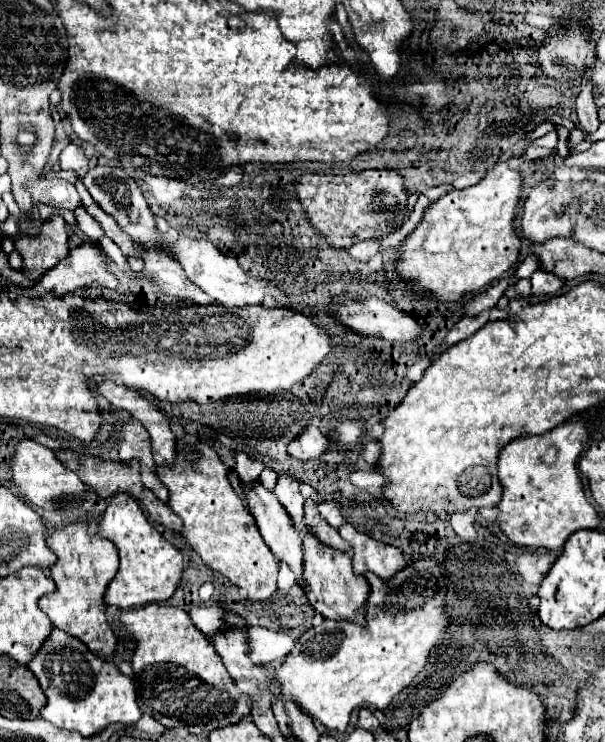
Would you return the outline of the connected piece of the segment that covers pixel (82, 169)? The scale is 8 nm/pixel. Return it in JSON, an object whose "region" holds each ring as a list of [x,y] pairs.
{"region":[[[68,144],[64,148],[64,152],[60,154],[60,168],[74,170],[80,178],[88,172],[88,158],[84,156],[84,152],[78,144]]]}

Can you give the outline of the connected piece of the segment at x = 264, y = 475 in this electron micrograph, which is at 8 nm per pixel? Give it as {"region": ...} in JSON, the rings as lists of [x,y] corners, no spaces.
{"region":[[[266,467],[259,476],[262,485],[266,490],[274,491],[274,486],[277,482],[277,474],[271,467]]]}

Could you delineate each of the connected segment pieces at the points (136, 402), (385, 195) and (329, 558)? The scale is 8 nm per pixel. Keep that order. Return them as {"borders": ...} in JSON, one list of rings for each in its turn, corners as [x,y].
{"borders":[[[[114,382],[100,384],[98,394],[102,394],[112,406],[128,412],[130,416],[134,416],[136,420],[142,422],[142,426],[150,434],[152,456],[154,456],[156,464],[166,466],[166,464],[174,462],[174,442],[176,442],[176,438],[170,430],[168,418],[164,416],[164,412],[158,406],[154,406],[142,394],[138,394],[138,392],[134,392],[126,386],[118,386]]],[[[364,170],[350,172],[340,178],[330,180],[320,174],[302,174],[294,182],[296,200],[302,204],[310,226],[324,236],[330,246],[350,248],[362,240],[380,240],[402,228],[406,220],[408,194],[400,172]]],[[[312,532],[304,534],[302,548],[304,548],[304,590],[310,606],[316,612],[320,612],[324,618],[334,618],[334,620],[344,618],[362,624],[364,614],[360,610],[366,604],[370,586],[364,576],[354,574],[350,556],[346,552],[338,552],[336,548],[330,548],[328,544],[322,544]]]]}

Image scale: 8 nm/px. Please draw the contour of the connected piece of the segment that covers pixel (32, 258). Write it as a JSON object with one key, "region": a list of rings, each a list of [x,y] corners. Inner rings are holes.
{"region":[[[54,214],[44,220],[40,236],[16,236],[14,248],[22,256],[22,274],[30,280],[36,280],[64,260],[70,252],[64,218]]]}

